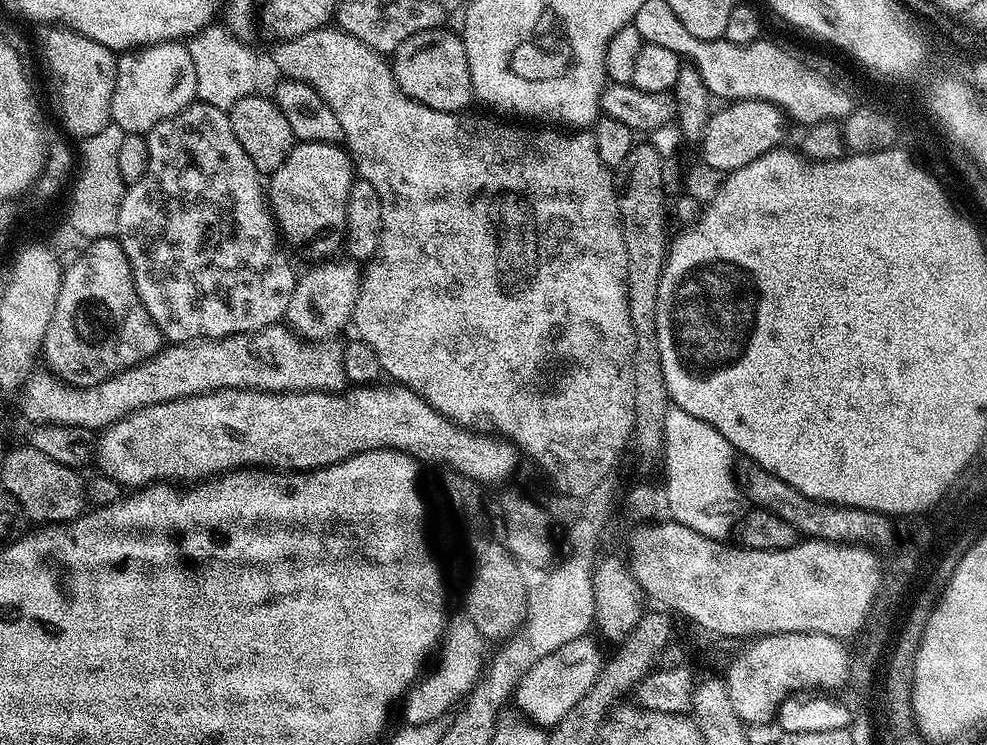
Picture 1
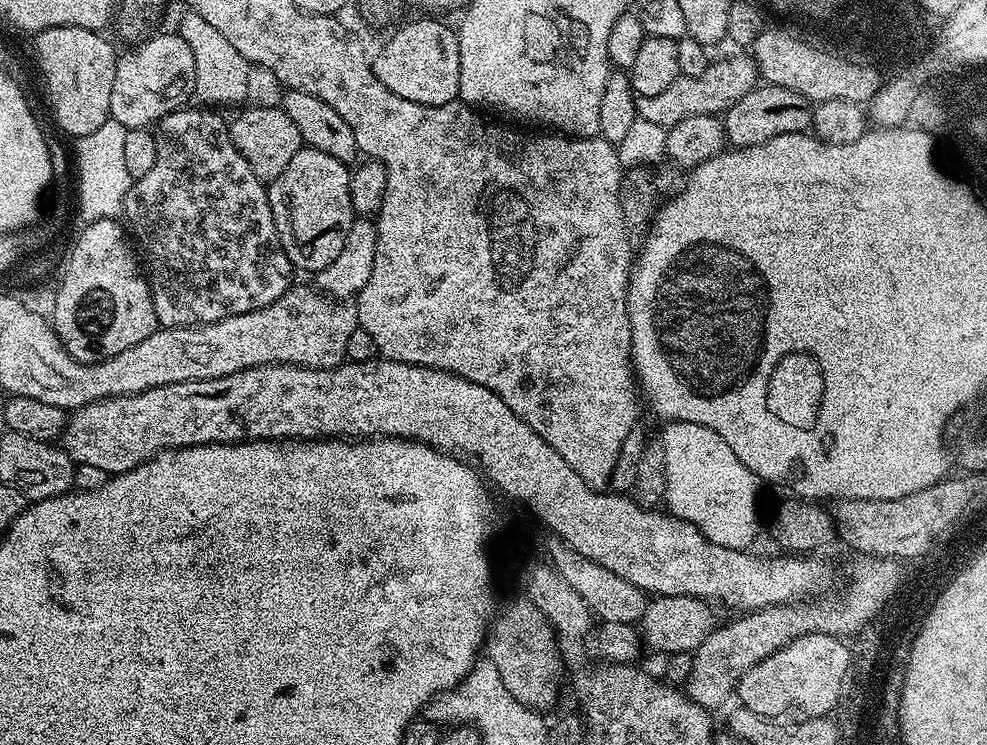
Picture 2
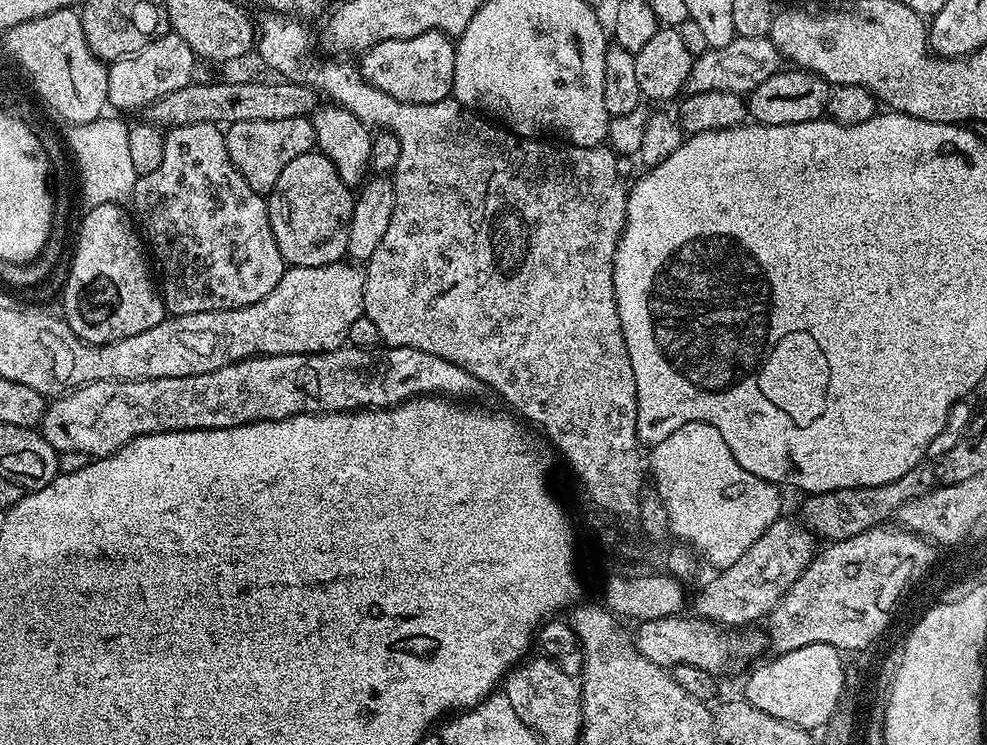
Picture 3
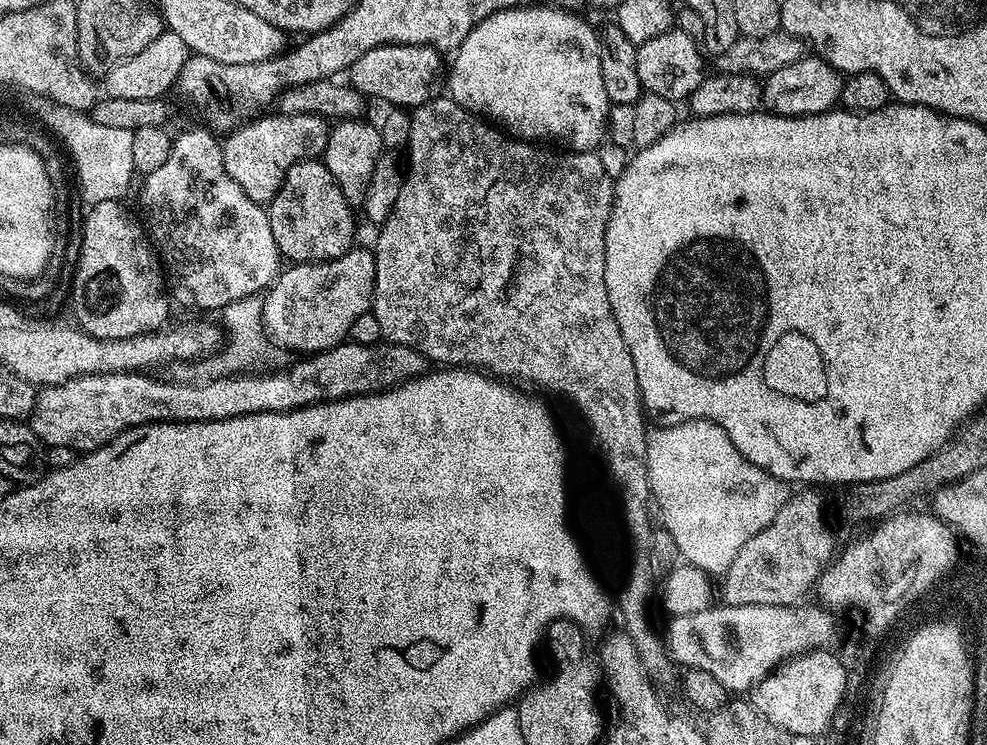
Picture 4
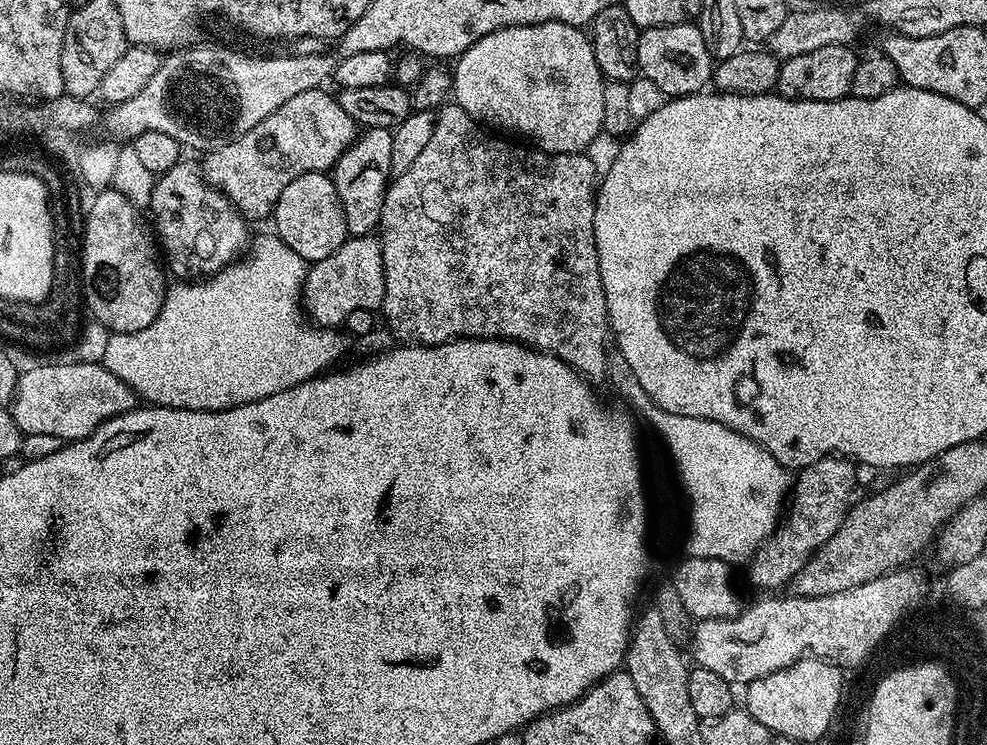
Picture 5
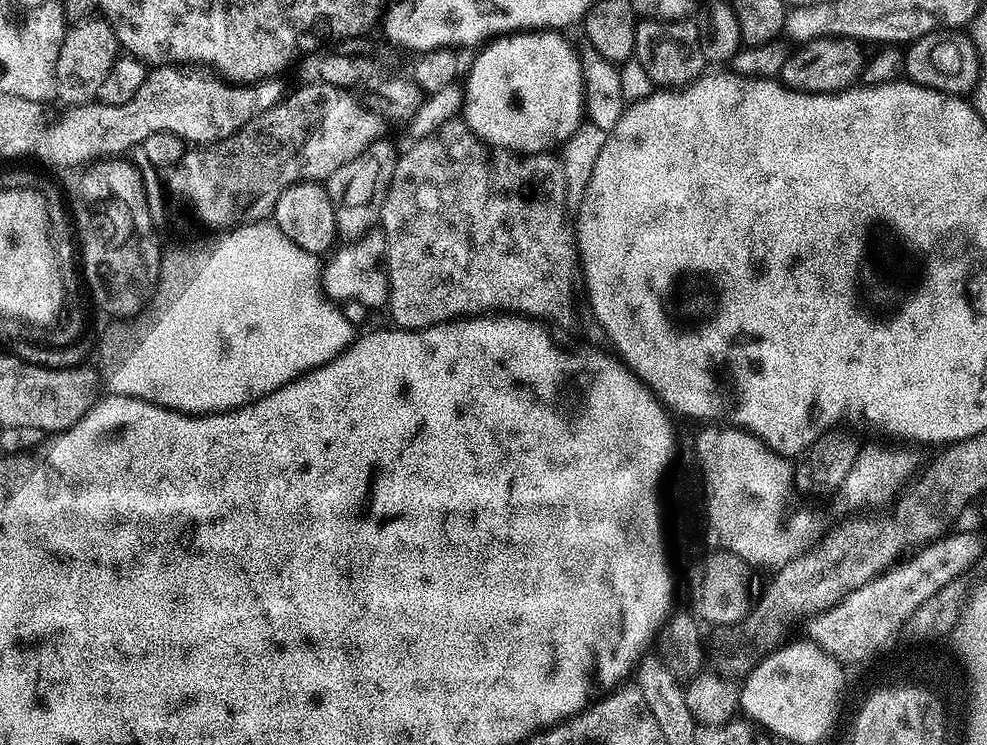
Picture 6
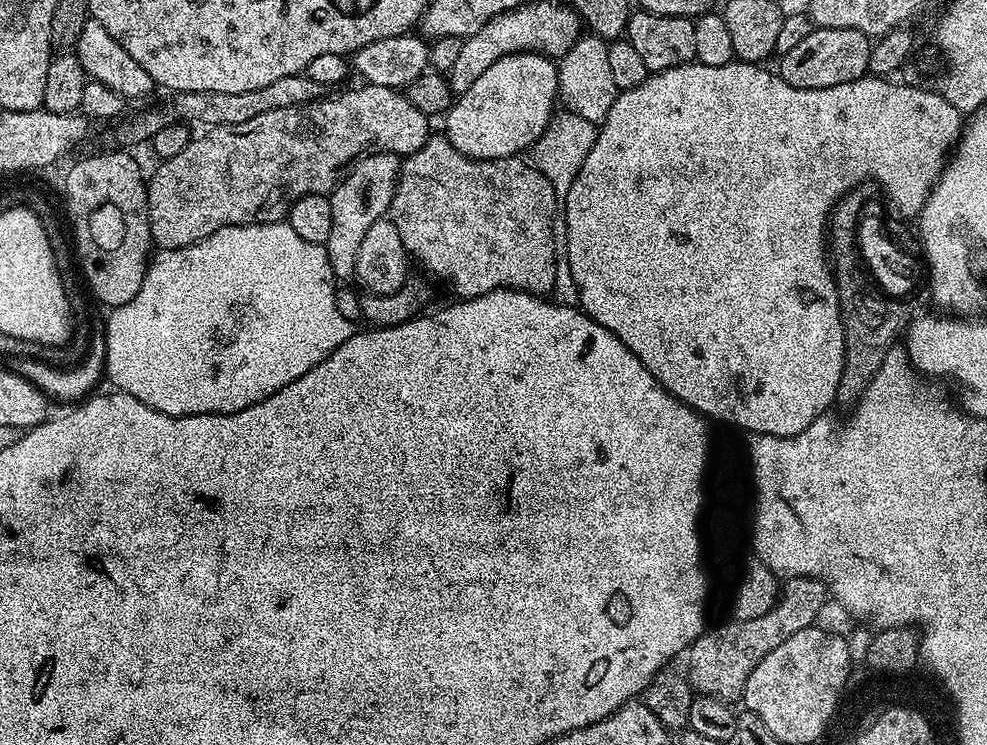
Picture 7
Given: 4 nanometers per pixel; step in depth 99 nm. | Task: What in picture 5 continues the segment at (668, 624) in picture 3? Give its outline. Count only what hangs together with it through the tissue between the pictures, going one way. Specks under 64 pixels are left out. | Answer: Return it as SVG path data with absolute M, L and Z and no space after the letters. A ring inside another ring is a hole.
M912 570L887 572L885 576L874 578L862 586L854 586L850 590L842 590L838 594L830 594L829 596L797 596L795 594L784 596L788 594L780 594L777 595L780 596L777 600L760 600L757 604L750 605L749 608L747 605L747 607L740 611L739 614L732 616L728 620L726 618L710 618L709 620L701 620L695 625L695 627L693 627L691 632L690 645L692 644L692 656L696 659L695 663L699 665L699 667L705 668L706 670L714 670L714 674L718 674L718 678L722 678L726 683L733 686L739 686L739 684L741 684L741 686L750 685L758 678L762 678L771 672L782 670L786 666L793 664L795 660L802 660L807 656L826 660L837 666L842 662L852 664L855 661L860 660L860 657L863 657L864 653L868 652L868 649L874 648L874 646L878 646L880 644L883 645L887 636L891 634L892 627L894 627L898 622L901 623L901 620L904 618L904 608L907 608L908 604L910 604L912 600L916 599L916 596L919 596L925 591L926 586L924 586L923 578L916 572L908 571Z

